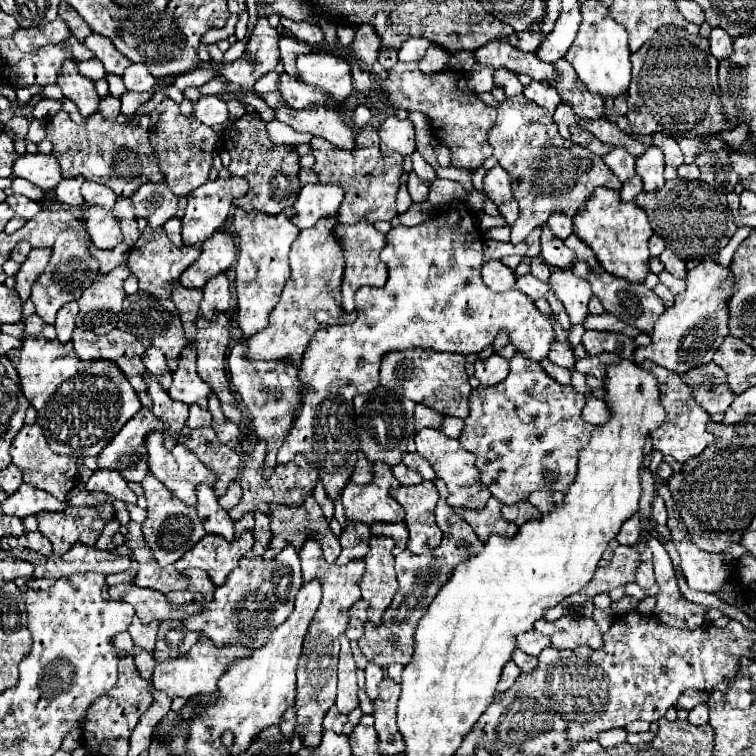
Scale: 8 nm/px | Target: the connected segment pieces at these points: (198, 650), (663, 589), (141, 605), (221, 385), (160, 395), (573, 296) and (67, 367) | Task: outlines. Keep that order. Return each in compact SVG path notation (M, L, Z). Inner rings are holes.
M208 637L198 639L196 645L192 645L192 649L176 659L166 659L162 663L156 665L154 675L152 675L152 685L158 691L164 691L170 699L174 697L186 697L192 699L194 695L210 695L218 689L218 679L220 675L226 671L226 667L240 657L248 657L252 651L244 645L224 645L218 647L214 645L214 641L208 641Z
M650 537L646 543L654 553L652 563L654 563L656 581L660 585L660 593L656 595L656 609L654 609L656 617L660 617L666 625L672 625L672 627L698 629L704 623L706 609L702 605L686 601L680 595L674 569L672 569L672 561L664 545L654 537Z
M134 583L114 585L108 589L108 595L116 601L130 603L136 609L136 615L140 617L142 623L168 621L168 619L184 621L186 617L200 613L200 605L194 601L190 605L172 605L164 593L154 589L142 589L136 587Z
M216 313L214 319L210 319L210 321L198 317L196 327L198 327L198 333L196 333L194 345L196 345L196 351L198 351L198 375L206 383L210 383L212 391L218 395L224 415L238 425L242 421L242 405L236 401L236 397L230 389L228 375L226 375L226 353L228 353L228 345L230 345L230 321L224 313Z
M144 373L144 381L148 385L148 395L152 399L152 413L164 423L164 431L162 431L164 445L172 449L172 445L178 441L178 435L186 423L188 405L170 399L168 393L148 373Z
M554 269L548 279L550 289L562 301L570 323L578 325L588 315L588 301L592 297L588 281L574 275L572 269Z
M26 337L22 343L22 349L12 349L8 353L8 359L14 363L18 377L20 377L20 389L24 397L30 401L30 405L38 411L38 425L44 431L44 437L48 441L48 447L58 455L72 455L72 457L90 457L98 455L126 425L134 413L142 407L142 403L136 397L136 391L124 377L124 373L110 361L96 361L96 363L84 363L76 357L70 343L62 345L60 341L46 341L46 339L32 339Z

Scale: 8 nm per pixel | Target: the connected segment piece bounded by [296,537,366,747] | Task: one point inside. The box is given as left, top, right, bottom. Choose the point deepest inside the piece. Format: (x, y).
(316, 694)

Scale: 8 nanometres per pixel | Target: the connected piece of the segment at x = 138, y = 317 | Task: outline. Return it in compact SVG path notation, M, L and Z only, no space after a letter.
M130 295L126 297L126 307L122 309L120 313L120 321L118 321L118 327L122 331L128 331L132 333L144 347L158 347L164 351L164 355L170 359L168 361L168 367L170 371L176 369L178 365L178 353L182 351L182 347L188 345L186 337L184 337L184 331L182 331L182 323L180 323L180 317L178 317L178 311L172 303L172 299L156 299L152 295Z

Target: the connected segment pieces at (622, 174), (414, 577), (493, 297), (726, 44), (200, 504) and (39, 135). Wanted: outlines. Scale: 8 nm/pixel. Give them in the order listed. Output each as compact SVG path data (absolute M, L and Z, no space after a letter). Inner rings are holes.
M612 149L610 153L606 153L604 157L604 163L612 169L612 173L620 179L620 181L628 181L630 177L634 177L636 175L636 171L634 171L634 157L628 153L628 151L624 151L624 149Z
M436 479L434 481L438 493L440 493L440 499L436 503L436 523L438 527L444 531L444 537L442 543L422 555L414 555L414 553L408 553L408 551L402 551L400 555L396 555L396 575L398 575L398 591L390 603L390 607L384 611L382 615L382 623L376 627L378 631L378 643L374 643L370 647L370 651L364 651L362 647L362 653L368 655L368 661L386 669L388 665L392 663L402 663L406 665L406 661L410 661L412 657L412 635L414 635L414 629L418 625L418 621L422 619L422 615L426 613L428 605L434 601L436 593L448 583L448 579L452 577L452 571L458 563L462 561L468 561L472 557L476 557L482 549L484 549L484 543L478 539L478 535L470 529L470 525L458 517L454 513L454 509L446 503L446 485ZM420 575L422 577L430 577L430 581L426 583L420 583Z
M468 209L432 215L428 221L416 227L400 225L398 229L390 229L386 233L386 245L380 251L380 259L386 263L388 281L382 289L358 289L356 321L348 325L328 325L324 329L318 329L310 339L310 345L300 365L300 377L306 383L302 409L298 411L298 421L294 421L294 429L290 429L290 437L286 437L282 449L278 451L278 463L292 461L296 453L302 453L308 461L312 461L330 499L336 499L348 485L352 467L358 459L358 433L352 419L352 399L354 395L370 393L370 389L376 389L380 385L378 371L380 361L386 353L402 351L408 347L450 351L462 355L480 353L482 349L492 345L498 331L508 331L510 339L514 339L516 353L520 353L528 361L540 363L542 359L546 359L550 343L554 339L550 319L534 305L534 301L526 293L518 289L494 293L488 285L482 283L482 233L476 227L474 213Z
M714 27L708 41L710 41L710 53L716 59L728 57L732 53L732 37L722 27Z
M202 483L196 487L196 511L198 517L206 529L206 533L216 533L222 535L226 541L234 539L234 523L230 519L230 515L218 505L218 499L212 491L210 485Z
M32 119L30 125L28 125L28 133L26 133L25 140L32 141L32 143L40 143L44 137L46 137L44 123L38 121L38 119Z

